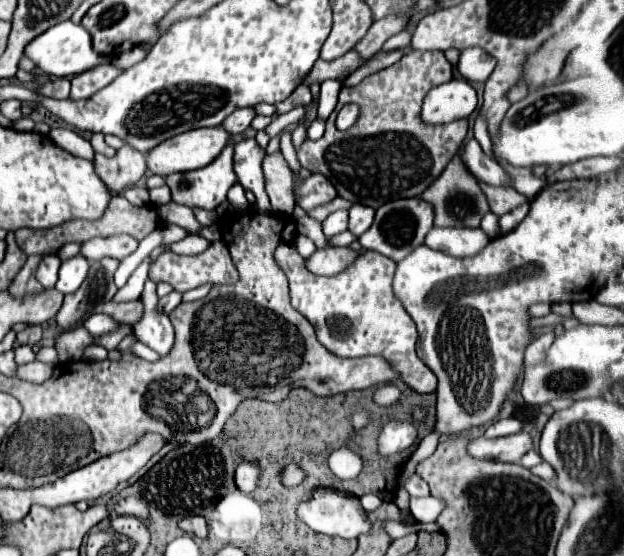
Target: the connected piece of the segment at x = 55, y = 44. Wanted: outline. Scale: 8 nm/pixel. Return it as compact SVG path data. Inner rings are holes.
M71 20L59 22L53 28L49 28L47 32L39 34L35 40L31 40L25 46L25 56L29 60L33 60L33 64L39 66L39 70L43 70L45 74L49 74L49 76L53 74L59 78L71 78L71 76L81 74L105 60L101 54L93 52L89 32L81 24L73 24Z

